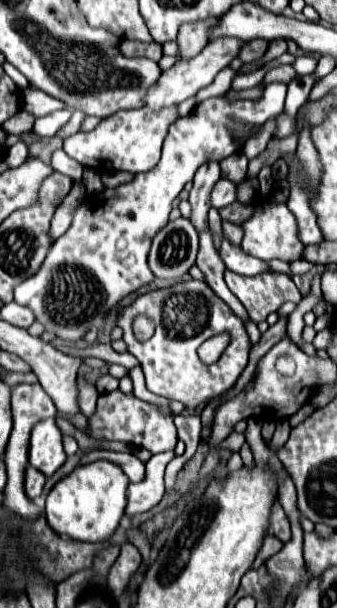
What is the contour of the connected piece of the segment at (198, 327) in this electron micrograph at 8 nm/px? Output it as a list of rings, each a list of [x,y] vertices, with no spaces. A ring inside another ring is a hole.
[[[198,280],[180,282],[170,288],[138,296],[136,302],[124,308],[124,312],[118,316],[118,326],[124,330],[124,342],[128,344],[128,352],[134,354],[142,366],[142,372],[146,376],[146,388],[168,400],[180,400],[186,406],[186,414],[194,414],[198,406],[202,406],[206,400],[230,390],[246,368],[248,352],[252,348],[250,336],[244,330],[242,320],[230,310],[230,306],[222,298],[214,294],[208,284]],[[136,316],[148,316],[156,326],[154,336],[146,342],[136,340],[134,336],[132,320]],[[220,332],[230,332],[232,340],[222,352],[220,360],[206,366],[198,358],[198,348],[204,340]]]

